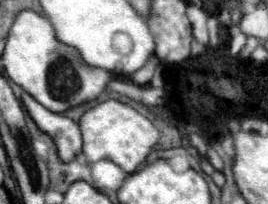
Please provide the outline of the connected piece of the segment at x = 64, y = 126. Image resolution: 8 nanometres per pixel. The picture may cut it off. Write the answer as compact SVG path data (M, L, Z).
M24 96L22 98L24 106L28 108L30 116L34 118L34 122L38 124L38 128L42 132L46 132L48 136L52 136L52 140L58 146L58 156L62 162L70 162L74 156L80 154L82 148L82 136L80 136L80 128L74 120L50 112L44 106L40 106L32 96Z

